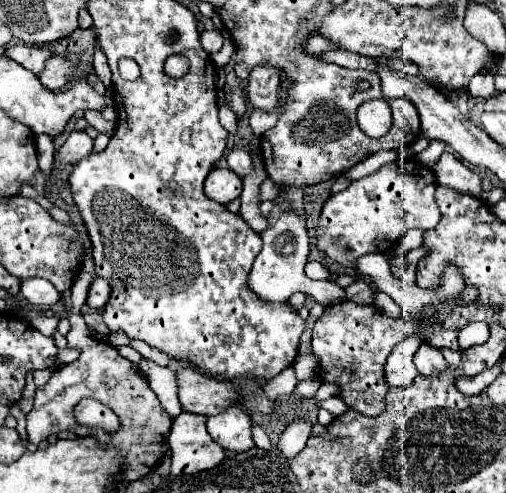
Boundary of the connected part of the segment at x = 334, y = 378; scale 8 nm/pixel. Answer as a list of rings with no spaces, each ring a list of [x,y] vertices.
[[[350,300],[328,306],[312,330],[312,354],[320,364],[322,380],[340,384],[340,398],[350,408],[356,408],[364,416],[378,416],[384,410],[384,396],[390,388],[384,380],[386,358],[392,348],[406,336],[412,336],[416,328],[420,328],[420,324],[412,324],[406,316],[392,320],[374,306],[358,306]]]

